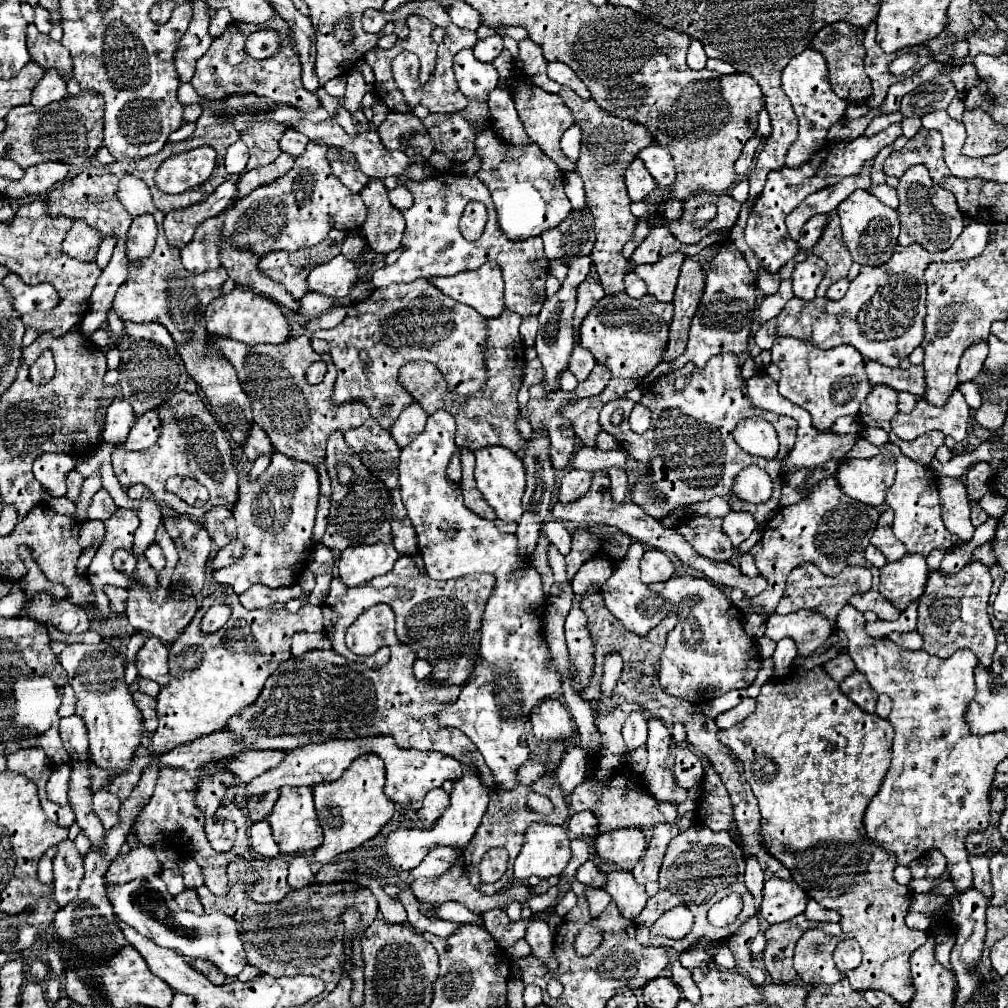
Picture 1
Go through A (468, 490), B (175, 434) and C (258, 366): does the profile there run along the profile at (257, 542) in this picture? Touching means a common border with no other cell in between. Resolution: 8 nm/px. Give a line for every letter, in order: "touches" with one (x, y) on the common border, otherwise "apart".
A: apart
B: touches (238, 493)
C: touches (295, 458)

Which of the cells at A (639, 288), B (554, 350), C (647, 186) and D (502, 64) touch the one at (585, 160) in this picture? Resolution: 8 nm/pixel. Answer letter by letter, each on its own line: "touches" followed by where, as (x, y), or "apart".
A: touches (624, 278)
B: touches (592, 262)
C: touches (624, 180)
D: touches (559, 96)

